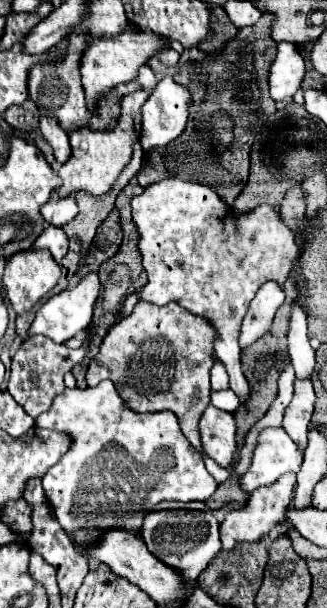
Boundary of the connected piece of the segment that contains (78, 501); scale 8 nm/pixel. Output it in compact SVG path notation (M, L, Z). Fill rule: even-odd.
M102 380L98 386L84 390L66 388L64 394L56 396L50 410L36 418L36 426L52 428L72 438L68 454L64 454L60 462L46 472L42 486L62 530L72 540L76 552L84 558L88 558L88 544L96 544L96 540L100 540L108 528L124 528L134 536L140 534L140 522L144 520L144 514L126 512L150 512L158 502L168 500L168 494L173 494L170 497L173 500L182 502L206 501L218 486L218 482L204 468L200 452L192 448L180 430L174 412L132 412L110 380Z

